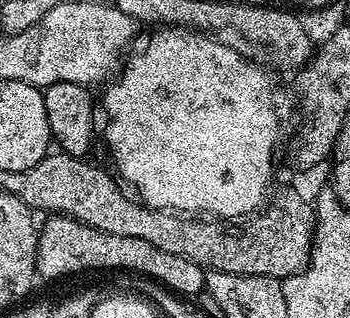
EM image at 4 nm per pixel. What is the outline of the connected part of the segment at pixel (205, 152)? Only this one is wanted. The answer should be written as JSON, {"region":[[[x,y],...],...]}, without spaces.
{"region":[[[166,25],[150,31],[153,31],[150,35],[142,34],[133,40],[119,74],[104,88],[105,115],[109,118],[109,124],[105,127],[105,143],[109,146],[109,155],[113,158],[114,165],[117,166],[116,174],[130,188],[137,187],[136,198],[146,207],[176,209],[181,213],[212,217],[217,221],[237,221],[242,217],[252,216],[266,206],[270,198],[269,182],[273,179],[273,154],[276,153],[277,142],[281,139],[281,115],[277,112],[277,83],[273,80],[272,73],[267,68],[252,63],[252,58],[246,57],[238,48],[212,34],[189,30],[188,27]]]}

